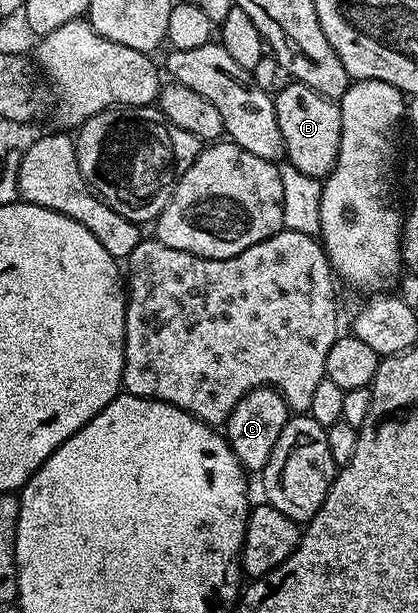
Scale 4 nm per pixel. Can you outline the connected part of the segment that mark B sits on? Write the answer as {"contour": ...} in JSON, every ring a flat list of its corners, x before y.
{"contour":[[288,82,280,93,275,93,274,99,286,160,306,175,317,178,327,176,336,164,340,149,342,122,339,103,295,82]]}

